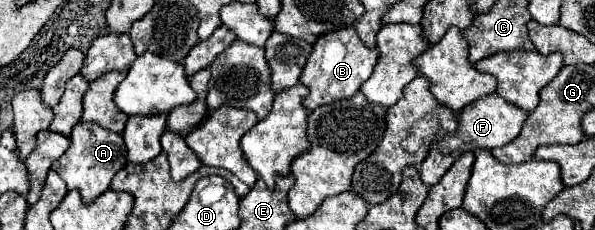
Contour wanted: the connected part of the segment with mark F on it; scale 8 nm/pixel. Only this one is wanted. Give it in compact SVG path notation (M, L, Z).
M488 95L488 97L480 97L478 101L470 103L468 107L464 107L460 111L460 129L454 135L446 135L440 141L432 143L428 157L422 161L420 165L420 175L422 181L430 187L436 185L442 175L454 165L454 161L468 153L468 151L476 151L476 149L496 149L502 145L508 145L510 141L514 141L520 135L520 129L526 121L528 113L522 111L520 107L508 103L506 99L498 97L498 95Z

